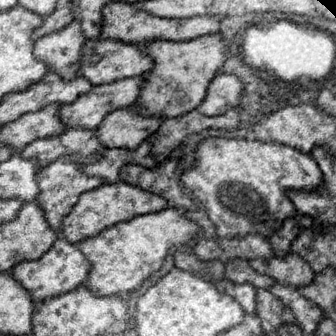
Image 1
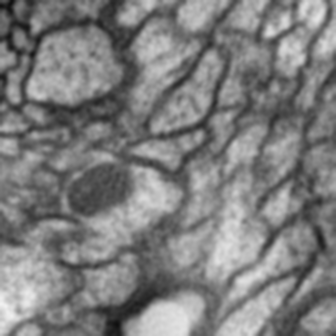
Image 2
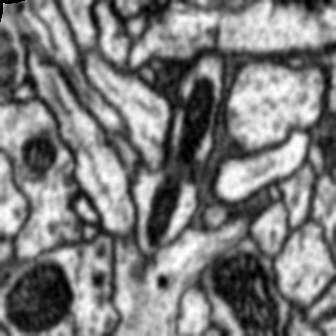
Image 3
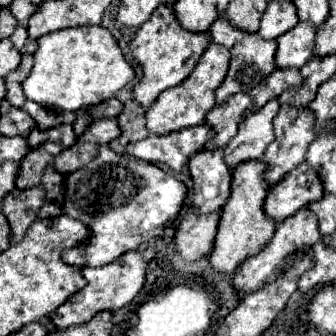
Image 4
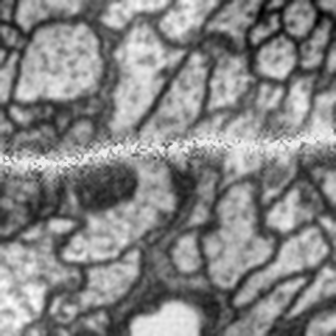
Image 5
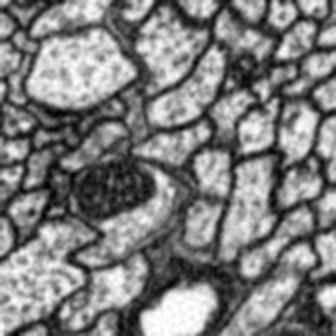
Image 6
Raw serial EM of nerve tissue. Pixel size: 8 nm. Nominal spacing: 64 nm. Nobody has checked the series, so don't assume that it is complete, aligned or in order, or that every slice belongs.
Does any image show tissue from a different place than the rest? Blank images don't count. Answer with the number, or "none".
3

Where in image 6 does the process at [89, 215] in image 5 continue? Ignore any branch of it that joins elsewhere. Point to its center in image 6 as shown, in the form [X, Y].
[130, 202]

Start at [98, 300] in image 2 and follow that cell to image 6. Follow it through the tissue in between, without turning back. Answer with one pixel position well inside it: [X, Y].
[114, 288]

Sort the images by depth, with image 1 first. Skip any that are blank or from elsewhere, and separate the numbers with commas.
1, 5, 2, 4, 6

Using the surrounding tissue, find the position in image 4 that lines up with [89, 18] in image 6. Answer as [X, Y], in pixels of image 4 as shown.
[89, 18]

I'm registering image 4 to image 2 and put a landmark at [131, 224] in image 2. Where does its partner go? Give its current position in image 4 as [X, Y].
[131, 224]

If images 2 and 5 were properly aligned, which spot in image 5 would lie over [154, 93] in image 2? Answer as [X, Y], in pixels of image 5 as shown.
[144, 93]

